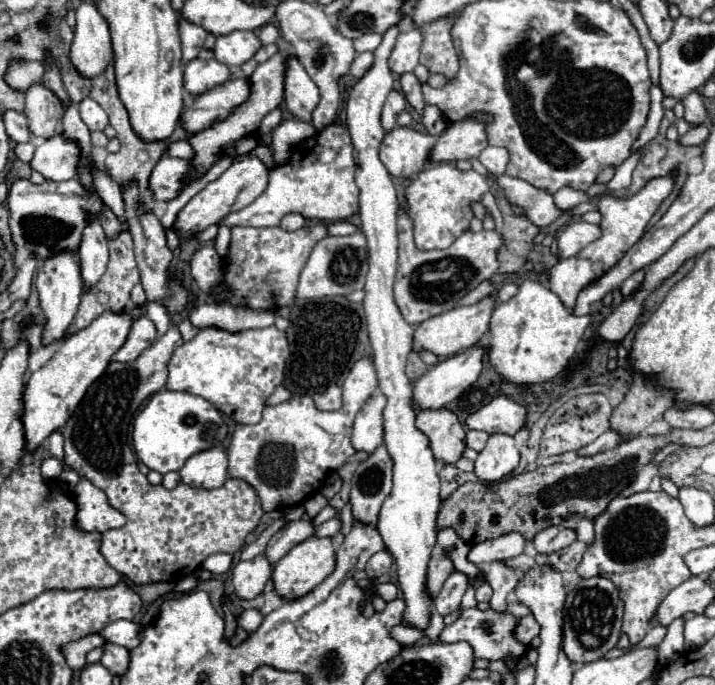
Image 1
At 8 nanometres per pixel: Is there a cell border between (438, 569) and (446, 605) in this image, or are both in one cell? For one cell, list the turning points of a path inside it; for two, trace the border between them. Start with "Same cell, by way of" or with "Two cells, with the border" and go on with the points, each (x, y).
Two cells, with the border (433, 600), (438, 596), (438, 593), (440, 592), (440, 589), (442, 588), (444, 581), (446, 581), (446, 579), (455, 570)

